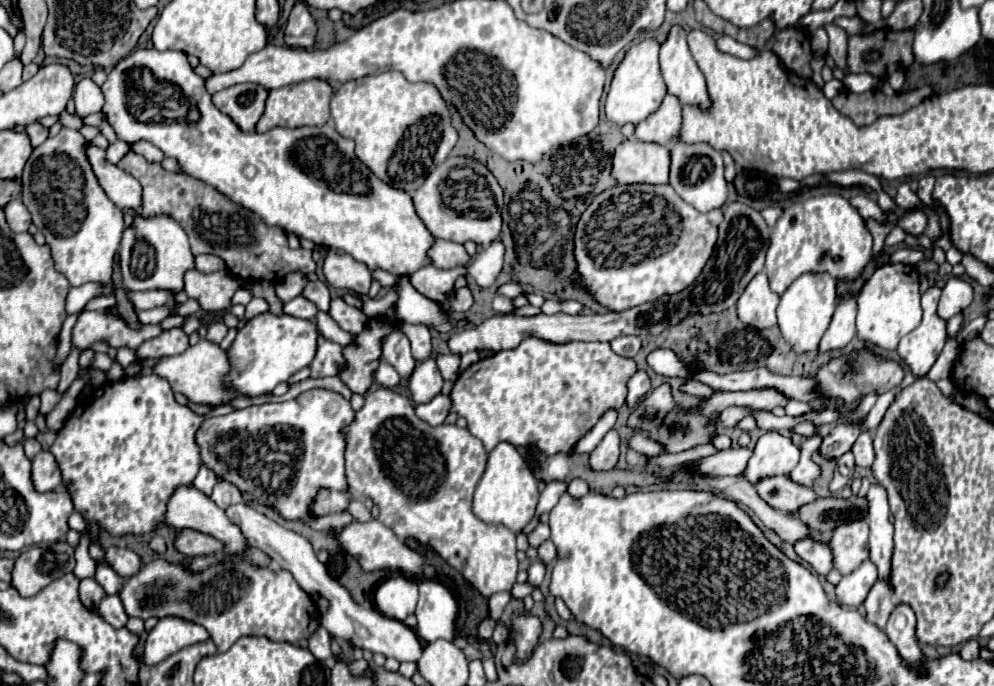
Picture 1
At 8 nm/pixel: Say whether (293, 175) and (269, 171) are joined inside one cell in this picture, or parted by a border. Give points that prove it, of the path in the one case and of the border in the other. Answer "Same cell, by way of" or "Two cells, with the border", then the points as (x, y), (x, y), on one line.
Same cell, by way of (271, 167)

